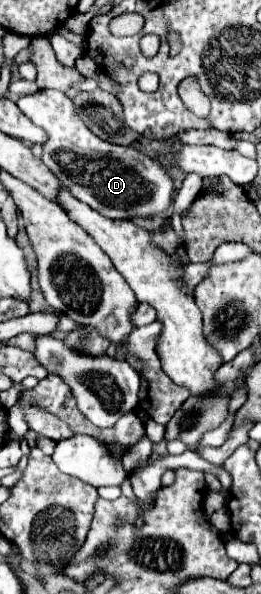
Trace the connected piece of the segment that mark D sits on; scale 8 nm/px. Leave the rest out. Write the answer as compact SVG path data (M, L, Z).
M40 89L38 93L20 97L16 105L34 125L48 133L42 161L76 199L90 205L94 211L114 219L130 219L134 215L152 217L170 207L172 179L166 169L132 147L112 145L94 137L94 133L76 115L72 99L62 91Z

